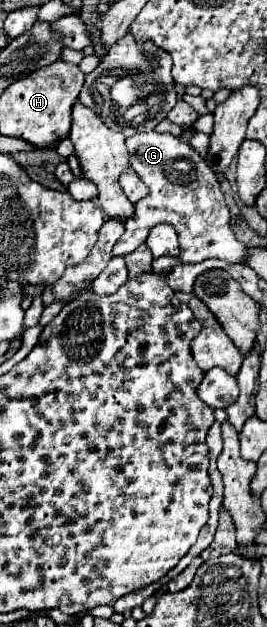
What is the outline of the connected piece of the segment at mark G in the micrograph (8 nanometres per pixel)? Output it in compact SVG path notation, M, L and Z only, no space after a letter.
M153 130L137 132L127 138L127 150L131 168L149 188L149 196L135 204L135 216L125 220L125 234L113 246L111 256L131 254L145 243L153 226L167 223L179 234L183 264L203 262L207 254L213 254L213 258L225 262L247 264L247 248L239 244L231 230L229 210L223 200L223 192L219 190L219 180L207 162L191 148L191 144L185 144L171 134L159 134Z

